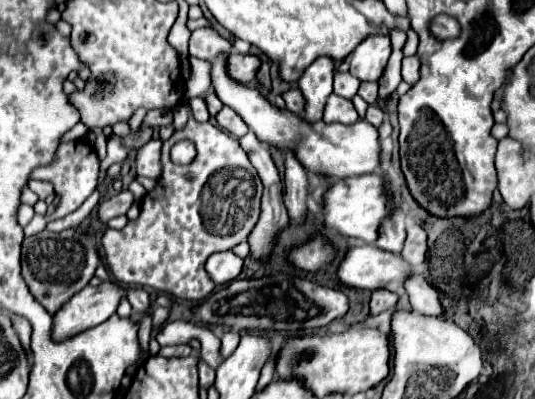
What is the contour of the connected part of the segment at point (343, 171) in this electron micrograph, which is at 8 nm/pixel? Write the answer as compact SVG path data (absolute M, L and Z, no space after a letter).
M205 26L199 30L193 30L189 39L189 56L201 58L211 64L211 88L217 94L217 98L233 108L241 120L255 132L257 140L261 144L293 152L295 158L307 168L311 174L327 176L327 178L347 178L347 176L359 176L375 172L379 166L379 134L373 124L367 120L357 120L355 124L327 124L323 120L307 122L301 116L281 110L275 104L271 104L259 90L259 86L251 84L239 84L227 74L227 56L231 52L231 42L225 40L215 28Z

